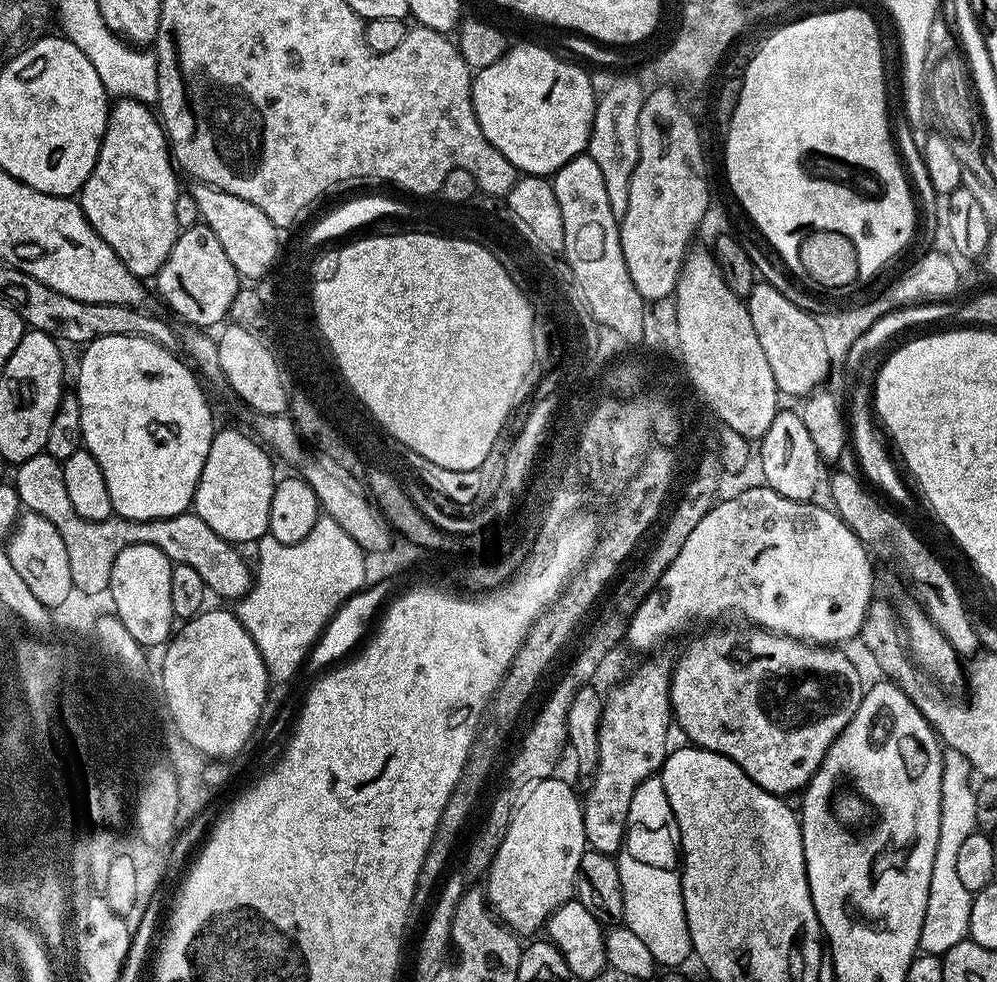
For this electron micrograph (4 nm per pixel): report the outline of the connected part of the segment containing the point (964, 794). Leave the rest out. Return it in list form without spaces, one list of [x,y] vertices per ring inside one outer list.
[[[945,751],[942,762],[942,814],[938,830],[938,848],[934,850],[934,870],[930,874],[930,898],[926,902],[926,918],[920,931],[919,951],[924,954],[943,954],[958,946],[969,935],[973,892],[962,886],[955,865],[962,842],[977,831],[974,802],[976,789],[970,762],[962,754]]]

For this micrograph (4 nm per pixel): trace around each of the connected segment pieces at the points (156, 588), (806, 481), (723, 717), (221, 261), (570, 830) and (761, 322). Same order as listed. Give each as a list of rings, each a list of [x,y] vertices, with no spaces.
[[[135,544],[126,546],[114,558],[114,570],[110,574],[110,597],[114,607],[114,615],[130,630],[134,642],[141,644],[145,650],[159,649],[167,645],[173,635],[174,617],[170,606],[170,574],[172,561],[158,546]]]
[[[777,411],[776,417],[758,441],[758,455],[762,462],[762,474],[767,487],[774,489],[782,498],[791,500],[811,501],[816,487],[821,487],[820,466],[822,459],[810,438],[810,433],[803,425],[803,418],[799,411]]]
[[[743,627],[724,628],[721,632],[712,632],[709,636],[702,637],[697,644],[690,645],[680,658],[678,656],[672,670],[670,695],[674,724],[692,739],[689,741],[695,747],[705,748],[730,758],[753,782],[762,786],[762,790],[773,792],[775,796],[784,798],[789,795],[787,792],[799,793],[807,786],[808,779],[818,770],[826,750],[830,750],[830,746],[836,741],[838,734],[842,734],[842,730],[850,722],[850,718],[854,718],[854,714],[864,697],[866,684],[860,681],[860,672],[856,669],[855,662],[839,647],[805,644],[802,640],[780,636],[777,632],[767,632],[764,628]]]
[[[201,222],[192,228],[185,228],[177,236],[166,262],[154,277],[156,288],[160,291],[160,296],[164,299],[164,304],[188,326],[195,326],[201,330],[211,329],[211,324],[216,324],[220,319],[227,317],[231,310],[231,303],[234,302],[235,295],[242,287],[242,278],[230,266],[230,258],[226,258],[226,250],[222,250],[222,242],[210,230],[207,224]]]
[[[556,779],[540,780],[527,789],[526,795],[516,806],[505,838],[486,873],[486,895],[492,911],[505,928],[511,928],[517,934],[536,932],[539,928],[541,931],[554,910],[558,910],[558,906],[562,906],[567,900],[573,899],[582,854],[586,851],[588,839],[584,833],[581,797],[576,797],[575,790],[566,781]]]
[[[757,282],[746,297],[750,322],[754,322],[754,334],[758,334],[758,343],[762,345],[762,354],[766,354],[766,363],[770,366],[770,374],[774,374],[777,393],[805,398],[819,389],[828,376],[828,367],[833,367],[834,360],[826,350],[826,342],[822,342],[822,330],[817,317],[811,316],[804,308],[799,308],[788,296],[783,296],[772,284]]]

